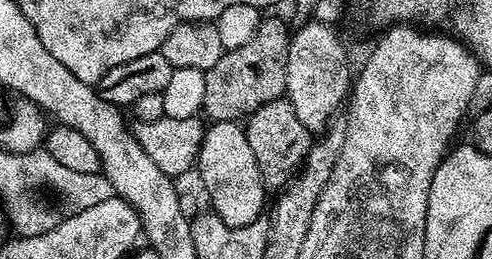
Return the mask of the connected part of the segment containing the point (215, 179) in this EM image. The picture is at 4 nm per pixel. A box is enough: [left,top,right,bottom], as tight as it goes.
[196,120,266,227]

